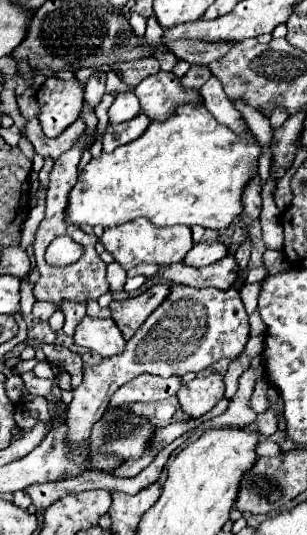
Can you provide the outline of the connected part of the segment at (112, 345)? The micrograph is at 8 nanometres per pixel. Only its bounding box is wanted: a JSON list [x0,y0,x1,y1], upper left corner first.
[74,316,126,358]

